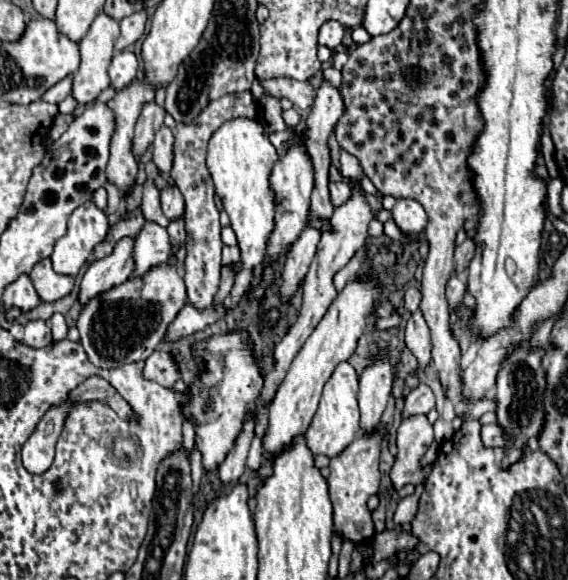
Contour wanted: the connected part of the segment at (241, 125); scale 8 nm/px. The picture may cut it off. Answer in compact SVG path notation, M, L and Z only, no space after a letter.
M236 117L220 125L208 141L208 157L206 165L214 181L214 191L222 199L224 211L230 217L230 225L238 237L240 245L240 261L242 271L236 275L234 287L230 295L224 299L224 309L230 311L242 299L244 289L252 283L254 265L264 261L266 241L274 229L274 195L270 193L270 169L278 161L278 151L268 141L268 133L264 131L258 119Z

